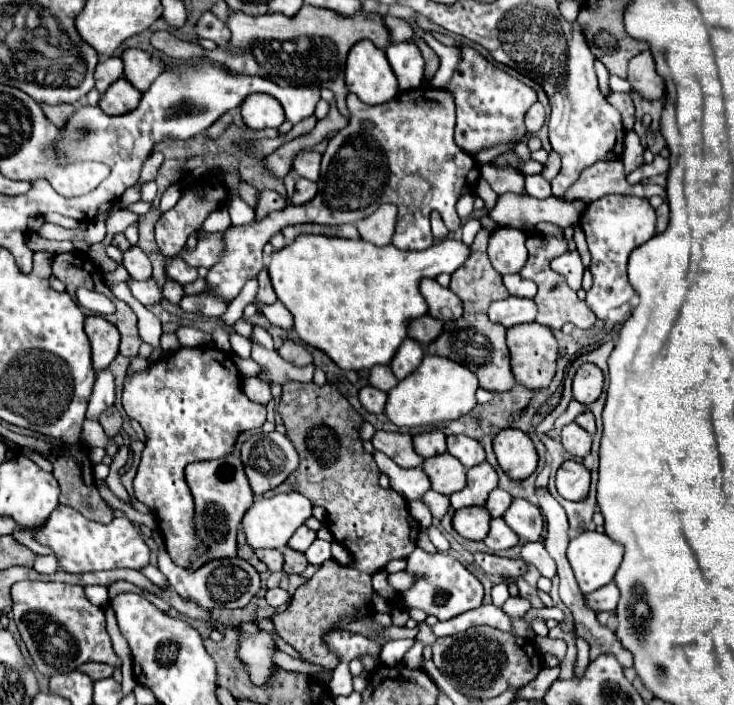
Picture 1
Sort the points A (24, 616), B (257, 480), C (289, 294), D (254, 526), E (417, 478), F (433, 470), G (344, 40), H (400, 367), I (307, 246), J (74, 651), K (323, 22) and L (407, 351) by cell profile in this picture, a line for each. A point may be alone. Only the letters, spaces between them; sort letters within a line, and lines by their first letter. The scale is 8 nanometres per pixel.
A J
B
C I
D
E
F
G K
H L

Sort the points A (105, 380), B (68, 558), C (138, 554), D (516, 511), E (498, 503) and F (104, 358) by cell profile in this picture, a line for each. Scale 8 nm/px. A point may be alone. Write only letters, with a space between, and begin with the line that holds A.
A
B C
D
E
F

